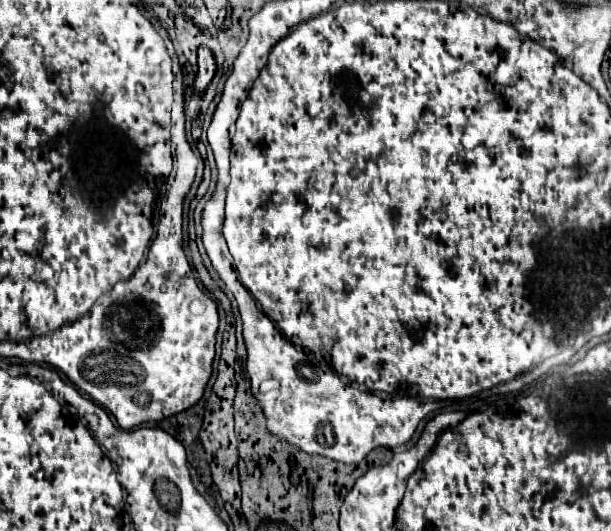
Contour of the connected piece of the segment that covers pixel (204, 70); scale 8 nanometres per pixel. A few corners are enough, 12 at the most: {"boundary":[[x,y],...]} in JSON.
{"boundary":[[208,47],[198,49],[198,93],[216,73],[216,59]]}

